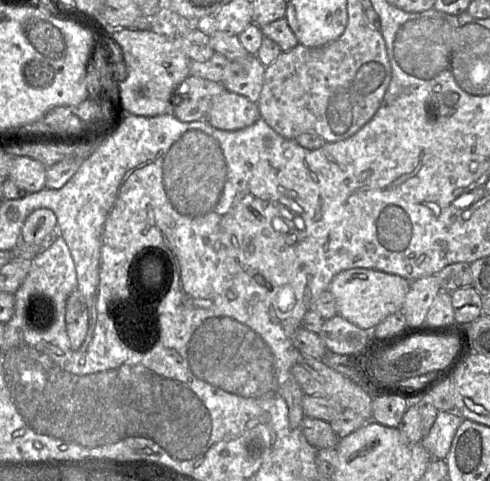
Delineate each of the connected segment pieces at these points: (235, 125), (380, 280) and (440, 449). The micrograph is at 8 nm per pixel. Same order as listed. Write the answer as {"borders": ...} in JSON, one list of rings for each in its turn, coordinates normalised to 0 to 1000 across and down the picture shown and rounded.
{"borders":[[[[459,187],[437,206],[418,249],[441,268],[482,272],[516,260],[531,243],[524,214]]],[[[716,557],[690,565],[669,605],[686,622],[690,655],[747,688],[759,688],[790,657],[818,649],[837,590],[810,570],[757,557]]],[[[894,854],[876,902],[859,915],[882,954],[912,952],[933,892],[945,875],[947,869],[929,854]]]]}

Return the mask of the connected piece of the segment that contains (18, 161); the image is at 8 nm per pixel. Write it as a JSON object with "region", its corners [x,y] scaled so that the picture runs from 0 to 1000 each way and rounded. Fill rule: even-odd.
{"region":[[[33,324],[27,328],[16,370],[55,401],[71,401],[94,391],[94,351],[82,337],[65,328]]]}

